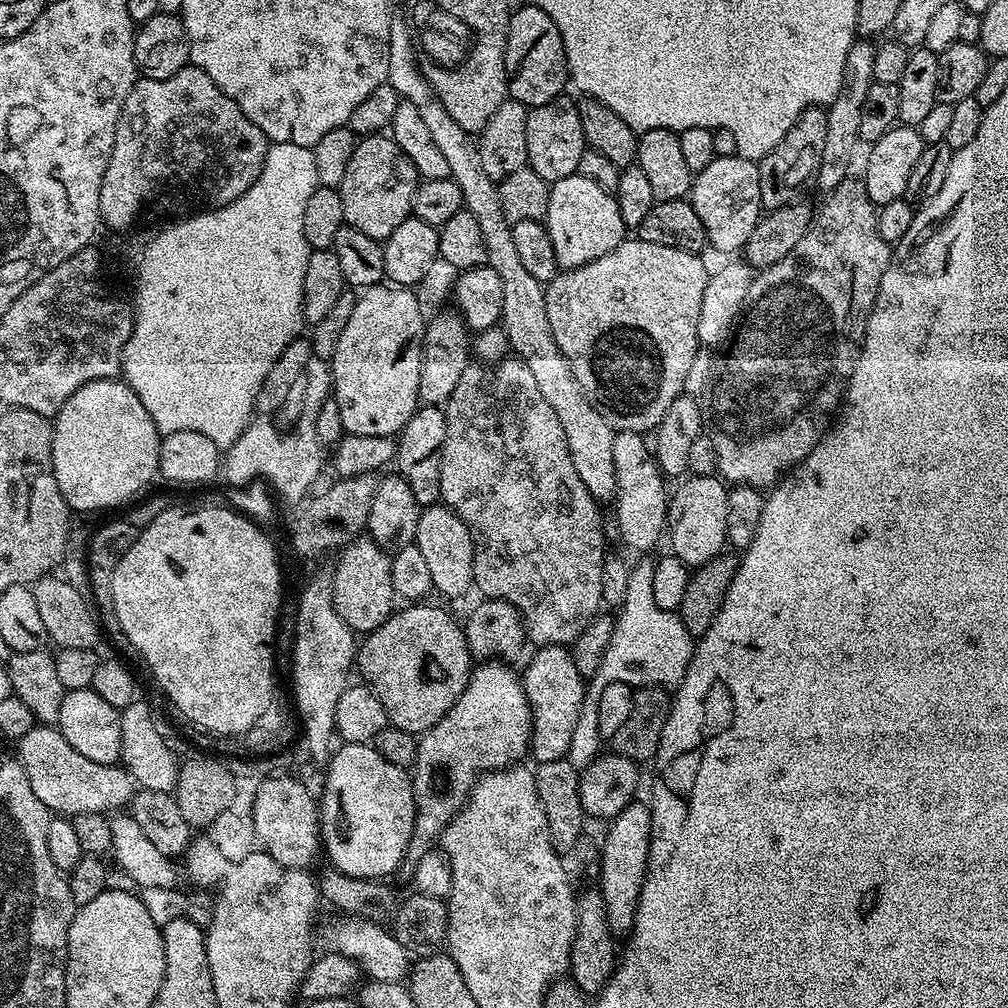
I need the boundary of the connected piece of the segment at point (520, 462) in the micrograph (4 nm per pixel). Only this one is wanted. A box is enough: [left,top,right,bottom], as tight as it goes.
[440,358,606,646]

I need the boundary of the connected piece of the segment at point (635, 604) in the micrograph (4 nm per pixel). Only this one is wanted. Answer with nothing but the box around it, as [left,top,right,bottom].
[613,560,686,664]

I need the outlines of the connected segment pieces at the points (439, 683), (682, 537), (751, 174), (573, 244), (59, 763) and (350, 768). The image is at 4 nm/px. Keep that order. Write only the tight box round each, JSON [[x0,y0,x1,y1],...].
[[355,602,474,734],[666,475,728,566],[690,156,760,253],[546,174,626,270],[18,726,134,818],[318,744,416,881]]

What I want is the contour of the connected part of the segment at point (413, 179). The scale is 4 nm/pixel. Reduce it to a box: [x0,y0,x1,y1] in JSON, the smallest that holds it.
[338,134,420,240]

